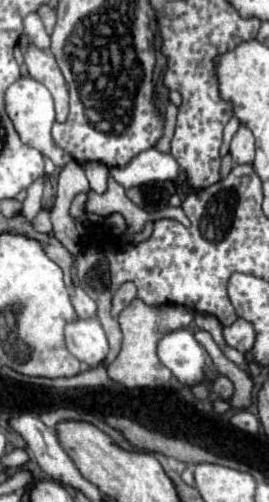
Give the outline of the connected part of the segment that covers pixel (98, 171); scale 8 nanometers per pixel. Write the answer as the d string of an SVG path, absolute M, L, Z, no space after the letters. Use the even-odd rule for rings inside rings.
M83 162L81 168L85 170L87 180L89 180L93 192L105 192L105 188L107 188L107 176L109 176L107 166L101 164L101 162Z

